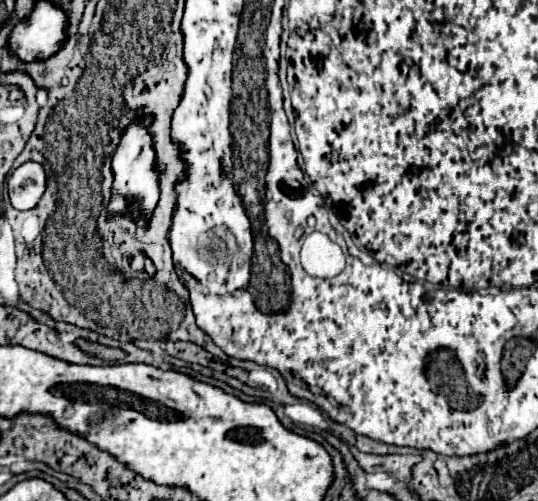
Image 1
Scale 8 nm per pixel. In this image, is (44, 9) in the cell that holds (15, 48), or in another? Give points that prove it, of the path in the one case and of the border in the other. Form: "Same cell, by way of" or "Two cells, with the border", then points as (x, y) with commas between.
Same cell, by way of (14, 44), (24, 37)

